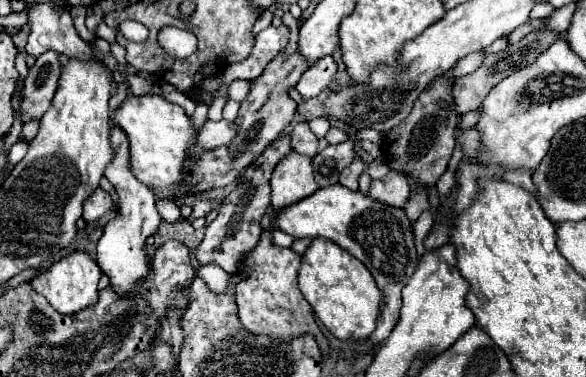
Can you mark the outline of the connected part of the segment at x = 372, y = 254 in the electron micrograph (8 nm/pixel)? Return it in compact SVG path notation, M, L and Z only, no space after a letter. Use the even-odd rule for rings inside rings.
M330 185L286 207L282 213L278 213L276 225L278 229L296 239L302 237L330 239L338 243L342 249L346 249L350 255L358 257L368 267L376 285L382 291L382 303L380 303L382 309L376 321L376 329L366 341L384 343L398 323L402 307L400 293L418 263L416 245L414 245L414 223L406 217L404 209L382 205L380 201L372 201L372 197L364 193L350 191L342 185Z

